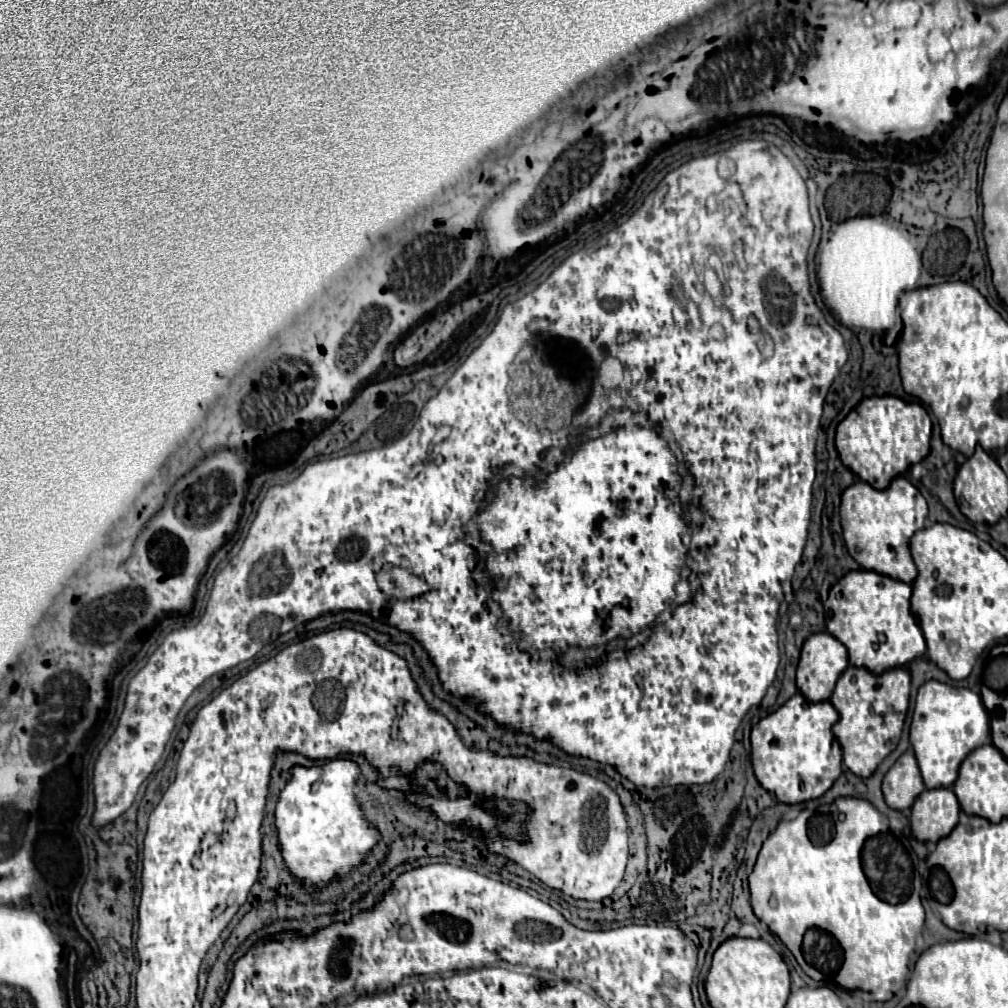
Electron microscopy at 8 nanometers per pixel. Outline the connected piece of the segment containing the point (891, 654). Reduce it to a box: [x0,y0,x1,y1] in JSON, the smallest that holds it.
[825,570,927,674]

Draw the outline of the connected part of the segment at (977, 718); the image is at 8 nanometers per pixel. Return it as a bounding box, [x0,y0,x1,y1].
[911,680,989,788]

